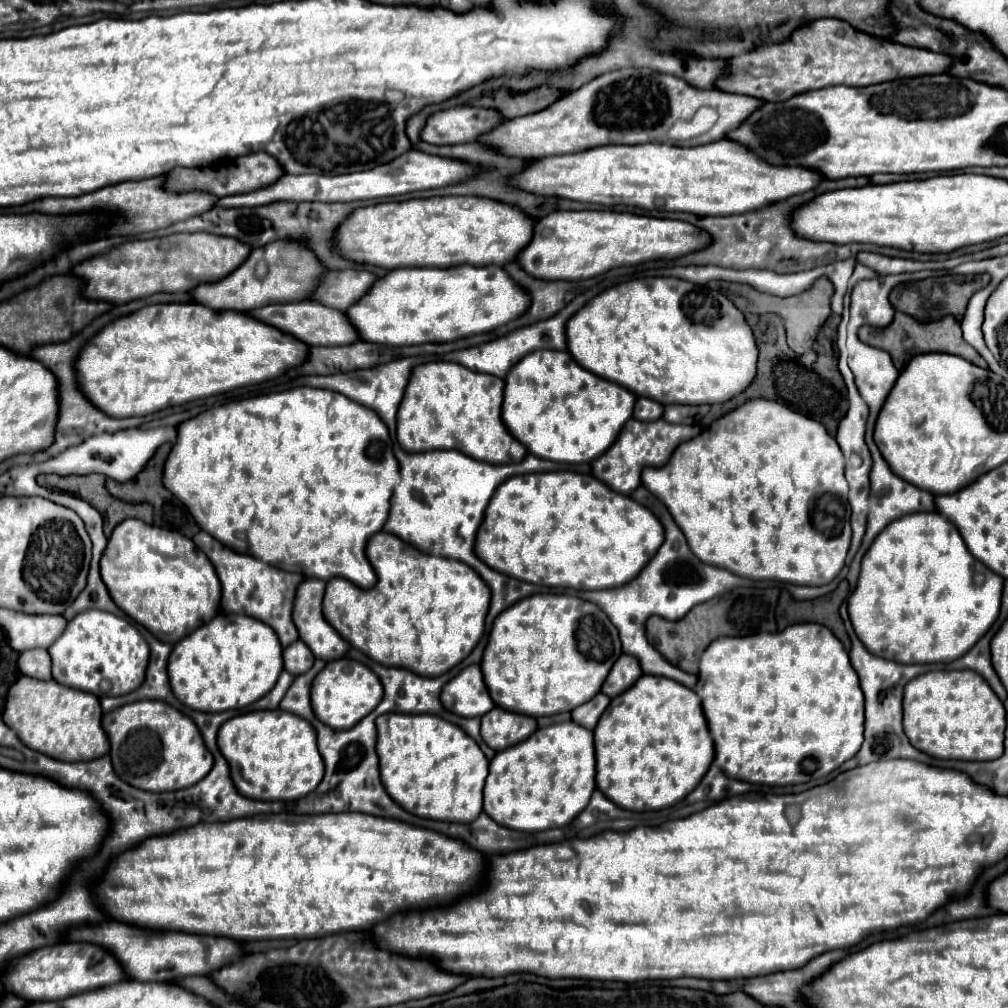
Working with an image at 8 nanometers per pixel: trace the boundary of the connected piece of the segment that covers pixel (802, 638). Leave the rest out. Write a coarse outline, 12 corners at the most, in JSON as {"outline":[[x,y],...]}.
{"outline":[[821,624],[717,638],[693,692],[715,764],[819,780],[863,742]]}

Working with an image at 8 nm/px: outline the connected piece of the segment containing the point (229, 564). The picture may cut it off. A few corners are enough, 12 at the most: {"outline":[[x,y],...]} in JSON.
{"outline":[[207,532],[193,542],[217,570],[223,614],[297,640],[291,620],[301,574],[237,554]]}

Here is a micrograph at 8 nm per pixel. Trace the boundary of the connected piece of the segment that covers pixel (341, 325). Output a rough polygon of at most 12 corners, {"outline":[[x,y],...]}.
{"outline":[[269,304],[255,320],[307,346],[359,342],[341,310]]}

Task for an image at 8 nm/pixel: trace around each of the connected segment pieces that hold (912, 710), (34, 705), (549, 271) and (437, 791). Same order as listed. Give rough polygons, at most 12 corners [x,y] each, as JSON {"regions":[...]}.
{"regions":[[[973,670],[905,686],[909,742],[939,760],[997,760],[1005,710]],[[21,676],[3,720],[31,750],[101,758],[99,698]],[[551,212],[515,262],[585,280],[709,244],[693,224]],[[433,714],[375,724],[381,782],[419,818],[479,816],[489,762]]]}

